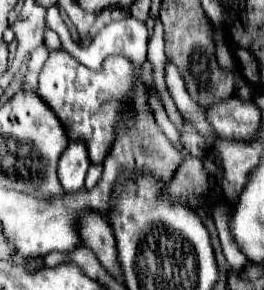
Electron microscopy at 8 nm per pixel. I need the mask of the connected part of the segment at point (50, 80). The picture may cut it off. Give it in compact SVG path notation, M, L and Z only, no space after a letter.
M66 50L52 52L38 76L38 96L56 112L56 118L66 130L70 140L82 140L88 150L88 158L92 164L102 164L112 140L116 140L116 124L120 124L124 108L132 104L132 92L136 88L136 80L142 80L146 100L150 104L150 90L156 90L152 66L150 62L144 68L136 68L130 60L122 56L110 56L100 72L88 70L78 60L74 60Z

